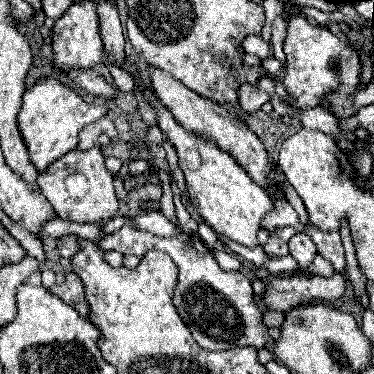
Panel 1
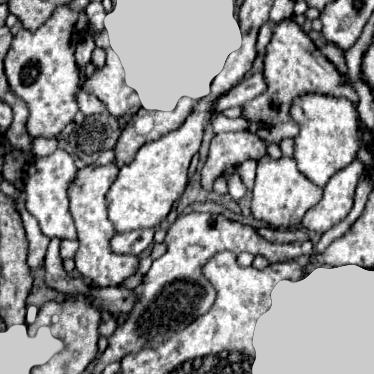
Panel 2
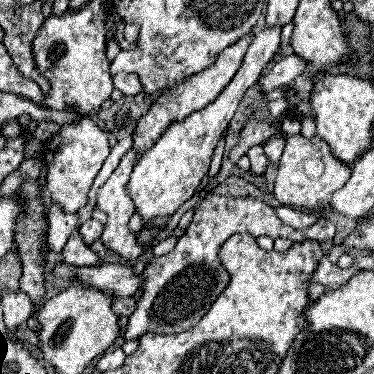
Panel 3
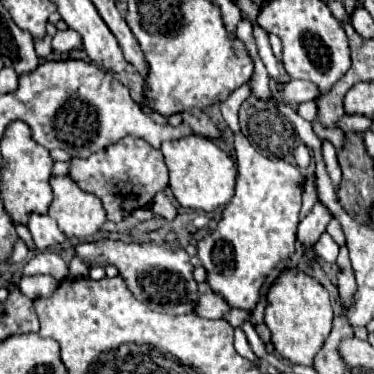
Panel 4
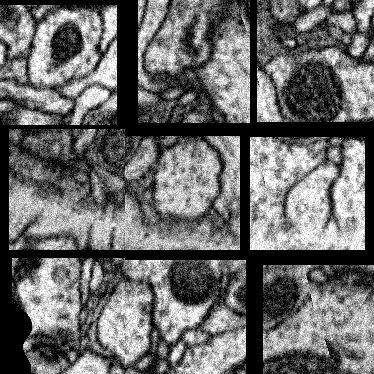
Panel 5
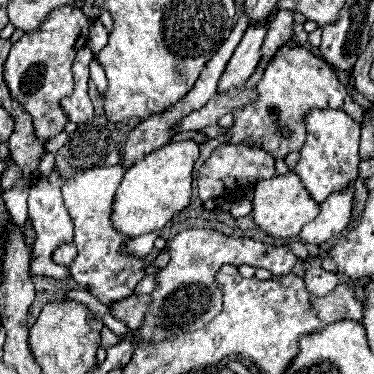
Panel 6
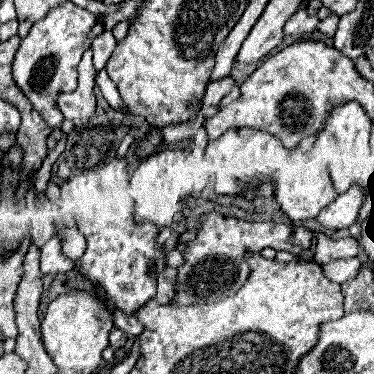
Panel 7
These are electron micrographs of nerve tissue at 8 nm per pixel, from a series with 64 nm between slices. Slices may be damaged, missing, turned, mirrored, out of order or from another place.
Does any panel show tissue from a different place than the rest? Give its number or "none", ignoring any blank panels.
none

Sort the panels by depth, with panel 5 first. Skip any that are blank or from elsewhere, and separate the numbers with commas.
5, 4, 7, 6, 2, 3, 1

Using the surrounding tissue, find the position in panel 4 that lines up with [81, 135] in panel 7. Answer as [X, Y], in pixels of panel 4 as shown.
[282, 121]

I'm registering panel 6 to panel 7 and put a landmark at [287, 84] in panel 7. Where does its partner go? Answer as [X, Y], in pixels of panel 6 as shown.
[275, 103]

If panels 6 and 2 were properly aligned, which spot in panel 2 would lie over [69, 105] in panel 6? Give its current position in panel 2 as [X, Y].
[70, 96]

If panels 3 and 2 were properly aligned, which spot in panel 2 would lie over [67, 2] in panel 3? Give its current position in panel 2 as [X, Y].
[35, 24]

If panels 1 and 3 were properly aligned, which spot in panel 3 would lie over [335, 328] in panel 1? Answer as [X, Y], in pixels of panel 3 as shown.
[57, 314]

